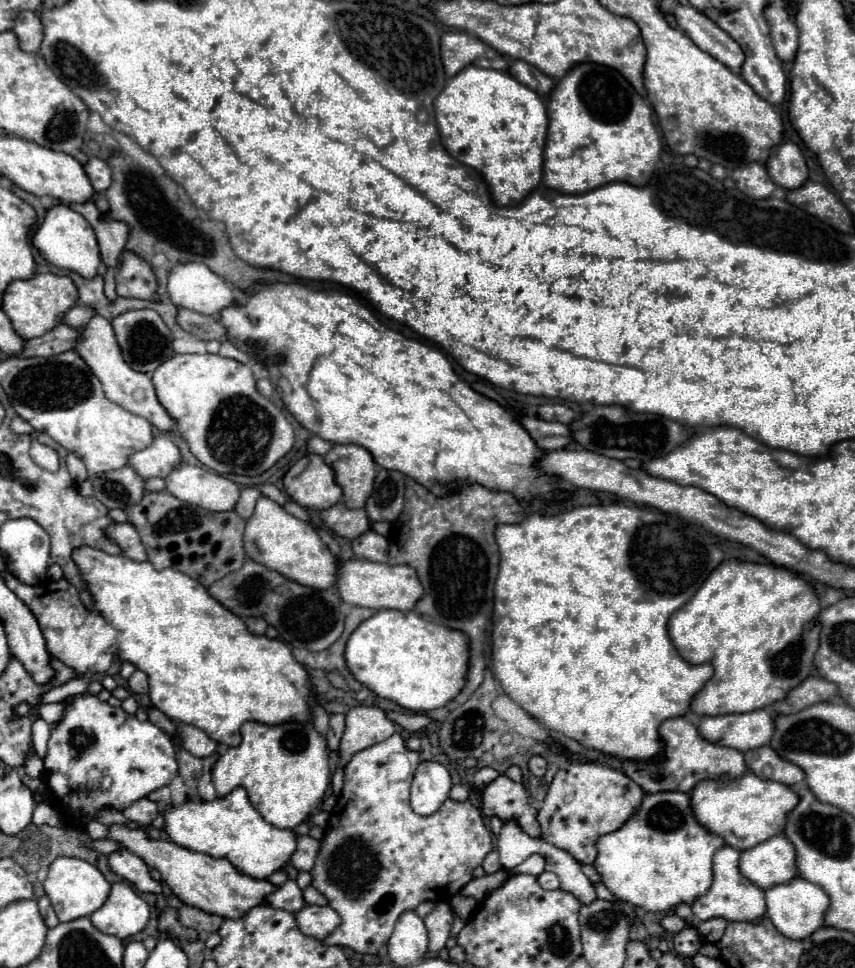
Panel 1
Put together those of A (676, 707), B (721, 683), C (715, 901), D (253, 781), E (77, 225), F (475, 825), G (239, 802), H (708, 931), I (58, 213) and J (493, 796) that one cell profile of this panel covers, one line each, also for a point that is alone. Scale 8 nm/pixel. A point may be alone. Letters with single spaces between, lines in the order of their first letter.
A
B
C
D
E I
F
G
H
J

